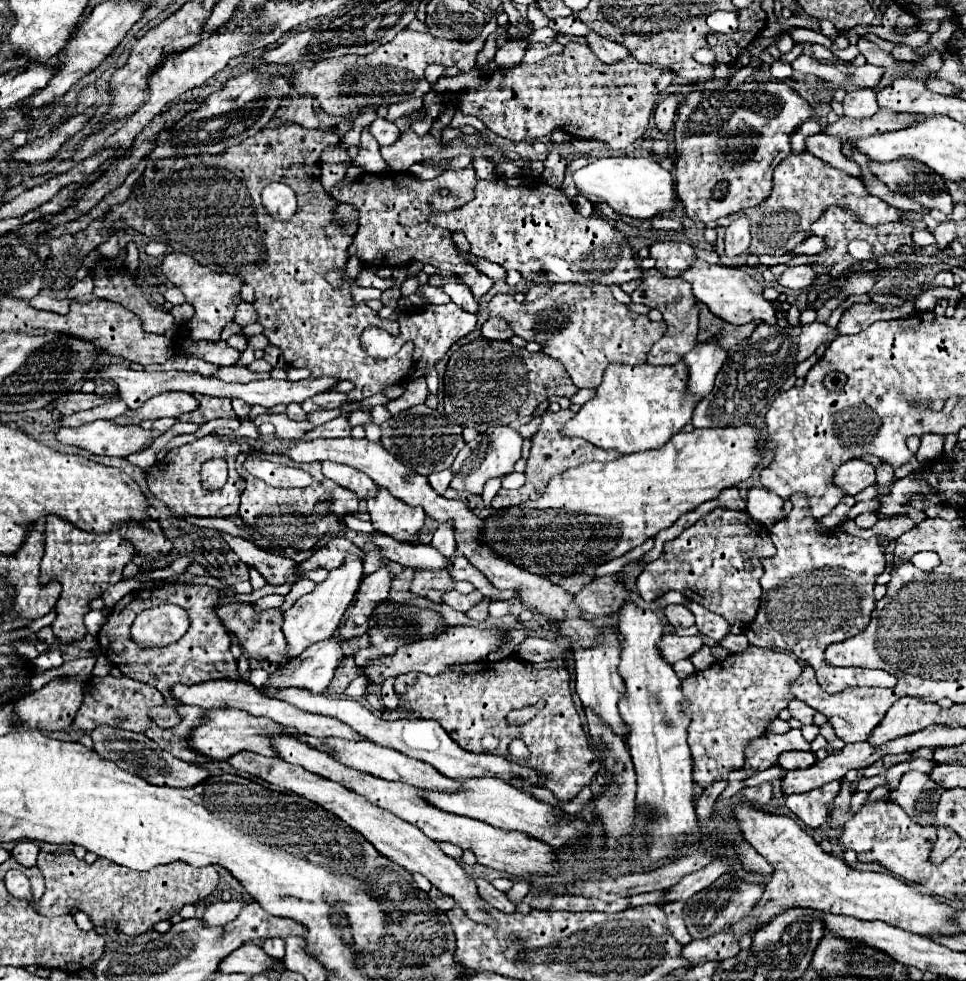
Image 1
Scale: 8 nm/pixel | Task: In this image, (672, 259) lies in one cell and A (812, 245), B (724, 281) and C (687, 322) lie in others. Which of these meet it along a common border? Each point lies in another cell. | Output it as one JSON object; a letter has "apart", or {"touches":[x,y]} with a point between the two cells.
{"A":"apart","B":{"touches":[686,268]},"C":{"touches":[672,276]}}

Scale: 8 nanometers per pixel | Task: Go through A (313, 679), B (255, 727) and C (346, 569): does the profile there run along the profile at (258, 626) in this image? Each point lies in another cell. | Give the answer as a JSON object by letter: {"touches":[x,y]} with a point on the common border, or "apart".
{"A":{"touches":[284,665]},"B":"apart","C":{"touches":[284,636]}}

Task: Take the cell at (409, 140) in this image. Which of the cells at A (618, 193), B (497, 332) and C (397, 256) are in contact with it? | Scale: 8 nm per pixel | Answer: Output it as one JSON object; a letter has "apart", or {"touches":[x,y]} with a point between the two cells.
{"A":"apart","B":"apart","C":{"touches":[397,172]}}

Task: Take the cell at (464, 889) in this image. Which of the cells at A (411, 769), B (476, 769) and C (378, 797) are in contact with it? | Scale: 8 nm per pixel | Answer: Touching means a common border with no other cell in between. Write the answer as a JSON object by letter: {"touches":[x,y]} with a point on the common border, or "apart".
{"A":"apart","B":"apart","C":{"touches":[359,794]}}

